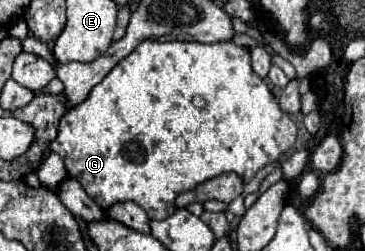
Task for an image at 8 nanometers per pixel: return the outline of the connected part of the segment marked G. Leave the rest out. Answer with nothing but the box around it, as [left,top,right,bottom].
[50,40,296,220]

